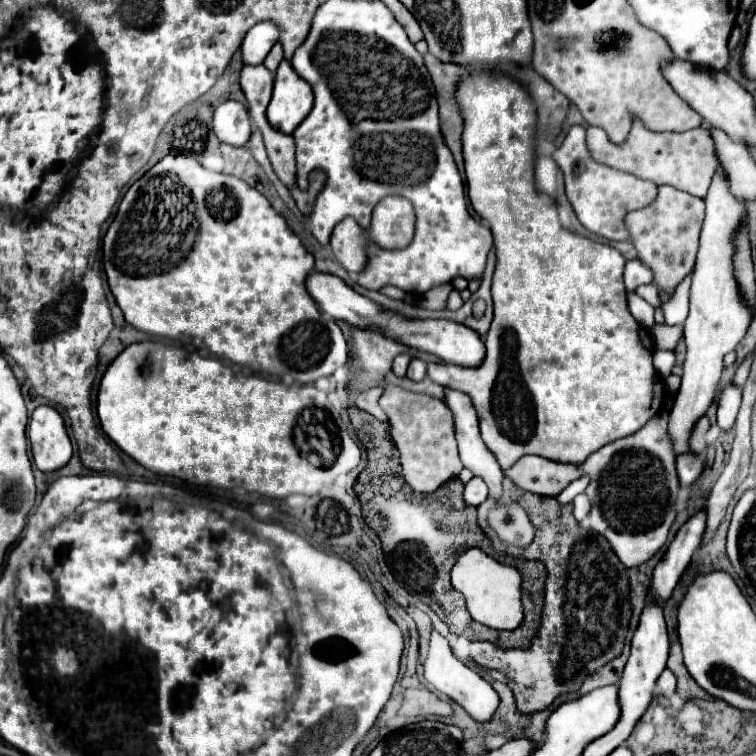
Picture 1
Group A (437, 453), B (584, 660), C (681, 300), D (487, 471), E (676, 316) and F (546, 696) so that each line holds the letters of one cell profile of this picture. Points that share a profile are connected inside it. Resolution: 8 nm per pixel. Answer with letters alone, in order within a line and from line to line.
A
B F
C E
D

